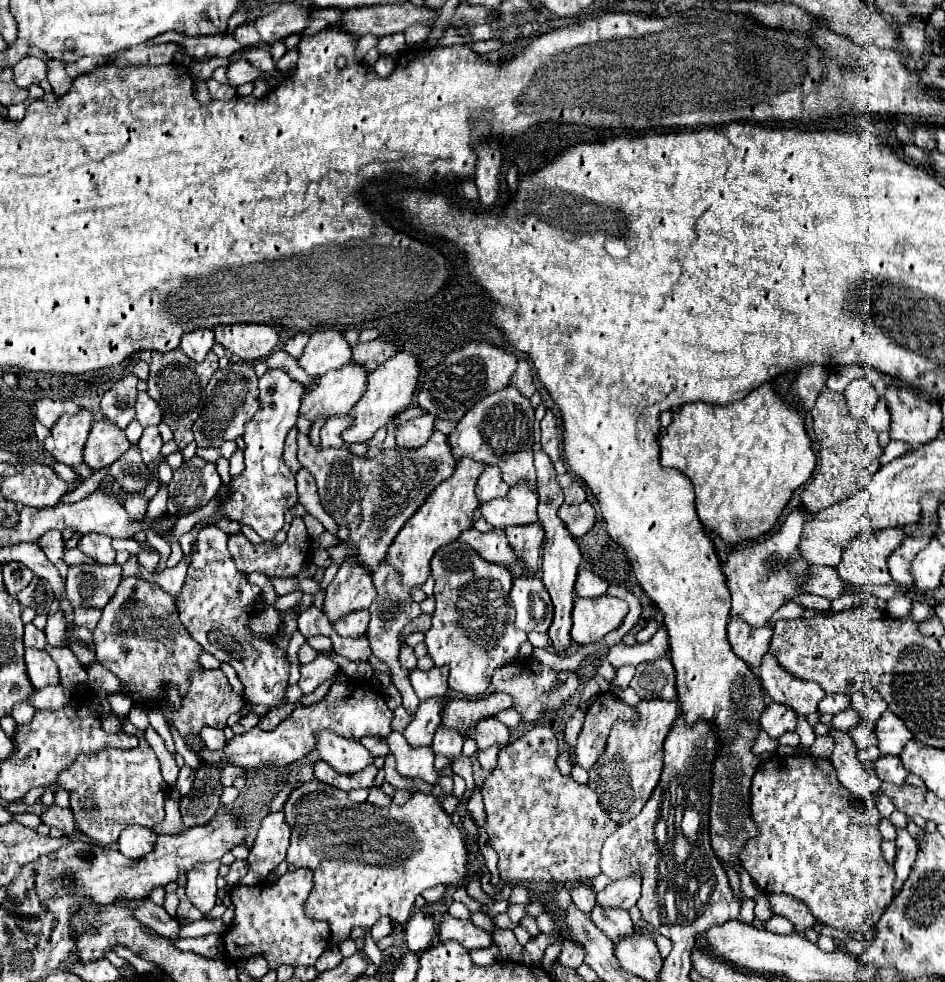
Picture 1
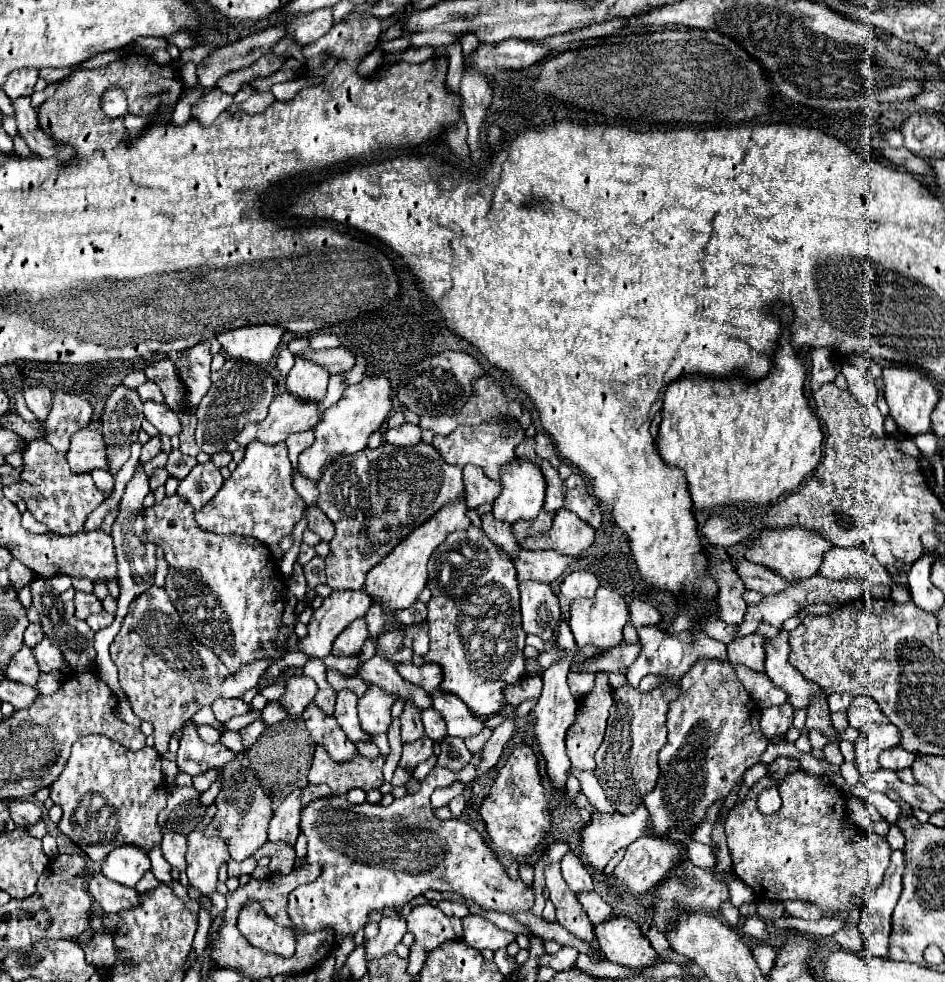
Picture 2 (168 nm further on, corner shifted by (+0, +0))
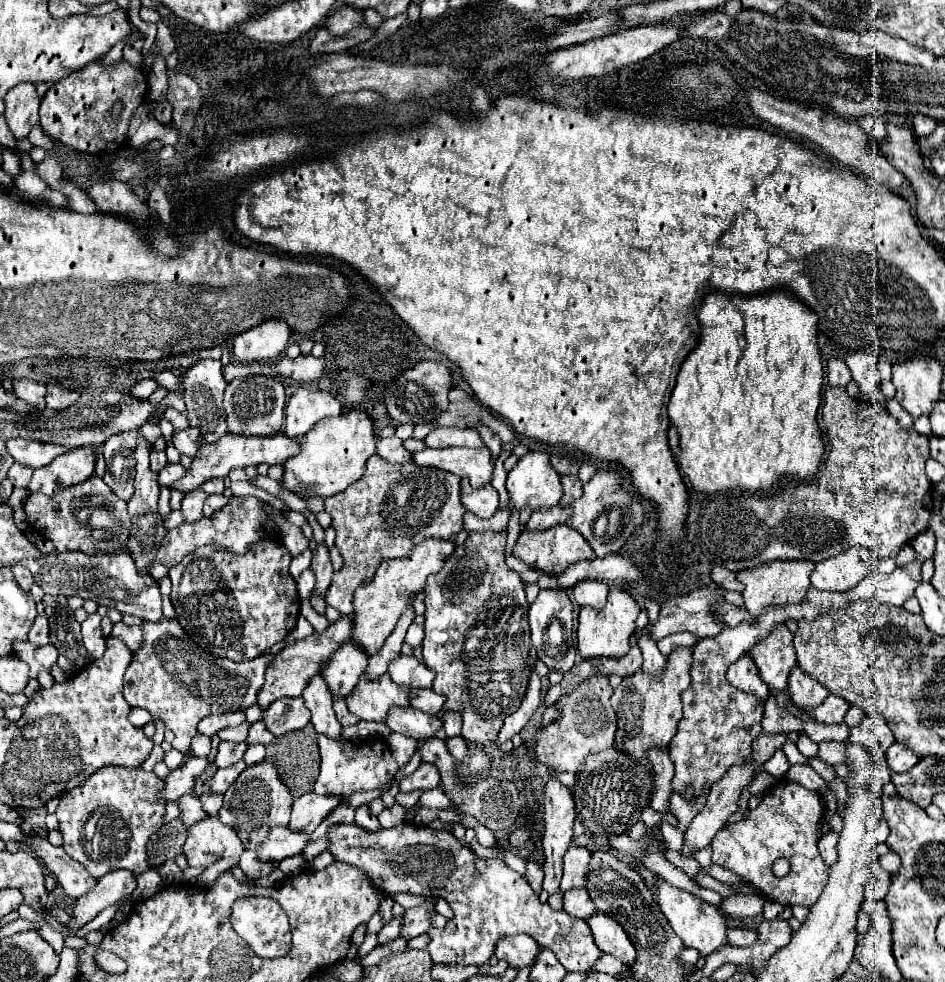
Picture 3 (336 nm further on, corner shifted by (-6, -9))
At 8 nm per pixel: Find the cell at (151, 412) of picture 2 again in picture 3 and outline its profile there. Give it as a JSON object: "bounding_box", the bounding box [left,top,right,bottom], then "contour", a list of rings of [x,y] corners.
{"bounding_box":[173,428,199,456],"contour":[[[183,428],[183,430],[175,430],[173,432],[173,446],[185,454],[185,456],[195,456],[197,454],[197,446],[195,446],[195,440],[199,436],[199,430],[195,428]]]}

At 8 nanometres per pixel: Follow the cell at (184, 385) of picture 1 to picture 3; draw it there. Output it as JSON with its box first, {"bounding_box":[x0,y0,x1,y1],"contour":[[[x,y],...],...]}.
{"bounding_box":[129,378,159,398],"contour":[[[147,378],[147,380],[139,382],[139,384],[135,384],[135,386],[131,388],[131,392],[129,392],[129,394],[135,394],[135,398],[149,398],[149,394],[151,394],[157,386],[159,386],[159,384],[157,384],[157,380]]]}

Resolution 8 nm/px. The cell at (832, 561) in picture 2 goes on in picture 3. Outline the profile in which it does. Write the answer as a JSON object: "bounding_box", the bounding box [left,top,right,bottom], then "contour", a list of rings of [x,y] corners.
{"bounding_box":[811,548,875,592],"contour":[[[851,548],[815,564],[811,586],[829,592],[851,590],[867,572],[875,568],[875,558],[867,548]]]}

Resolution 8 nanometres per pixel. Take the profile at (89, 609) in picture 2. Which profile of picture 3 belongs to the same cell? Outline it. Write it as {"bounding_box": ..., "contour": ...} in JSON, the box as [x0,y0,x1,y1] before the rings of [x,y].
{"bounding_box":[81,612,105,658],"contour":[[[95,612],[95,614],[89,614],[87,620],[81,624],[81,634],[83,634],[83,644],[87,648],[87,652],[93,656],[93,658],[99,658],[103,656],[105,652],[105,636],[103,636],[103,630],[99,626],[101,622],[101,616]]]}

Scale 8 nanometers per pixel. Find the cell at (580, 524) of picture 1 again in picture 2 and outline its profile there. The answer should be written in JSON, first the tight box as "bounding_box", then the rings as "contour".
{"bounding_box":[519,509,595,555],"contour":[[[559,509],[555,513],[553,527],[547,533],[525,537],[519,541],[519,547],[529,551],[553,549],[565,555],[581,555],[587,547],[593,545],[593,541],[595,541],[595,531],[589,525],[585,525],[575,513]]]}

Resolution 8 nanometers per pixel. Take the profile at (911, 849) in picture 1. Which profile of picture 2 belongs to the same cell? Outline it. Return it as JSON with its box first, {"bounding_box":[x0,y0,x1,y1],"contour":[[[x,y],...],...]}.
{"bounding_box":[859,851,905,959],"contour":[[[893,851],[891,855],[891,863],[889,869],[883,875],[883,883],[875,889],[869,891],[863,899],[861,907],[861,917],[859,921],[859,932],[863,941],[863,953],[867,957],[883,957],[887,959],[889,955],[889,933],[891,933],[891,913],[897,905],[899,893],[901,893],[901,875],[905,869],[905,861],[903,861],[903,851]]]}

